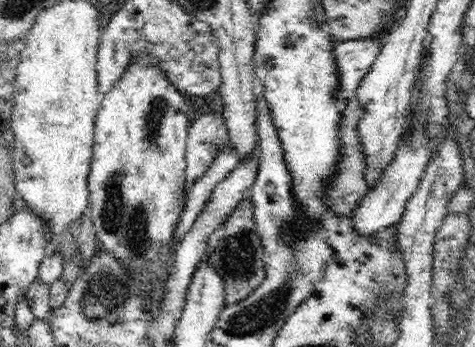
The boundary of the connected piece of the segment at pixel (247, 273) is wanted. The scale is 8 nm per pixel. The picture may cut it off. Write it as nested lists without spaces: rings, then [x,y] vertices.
[[[247,195],[223,222],[221,232],[216,236],[214,254],[210,254],[210,265],[223,280],[225,306],[232,306],[250,296],[266,278],[265,250],[253,214],[252,200]]]

